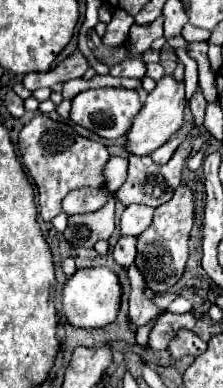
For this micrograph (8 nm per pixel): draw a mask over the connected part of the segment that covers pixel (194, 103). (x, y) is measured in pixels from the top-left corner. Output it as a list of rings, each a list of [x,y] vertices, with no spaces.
[[[195,92],[195,96],[189,100],[189,110],[191,110],[191,116],[193,116],[193,122],[195,122],[195,128],[201,128],[203,126],[203,120],[205,120],[205,108],[207,108],[207,102],[203,98],[203,92]]]

